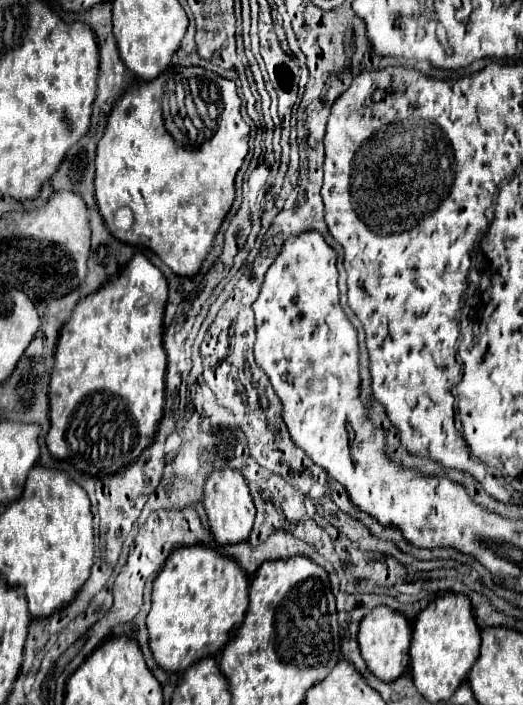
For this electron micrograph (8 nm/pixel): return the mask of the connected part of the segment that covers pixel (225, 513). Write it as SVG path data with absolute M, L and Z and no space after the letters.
M225 469L215 473L205 483L205 499L203 499L209 527L219 545L233 545L249 539L249 533L253 529L255 519L255 505L249 495L249 487L245 483L245 477L235 469Z

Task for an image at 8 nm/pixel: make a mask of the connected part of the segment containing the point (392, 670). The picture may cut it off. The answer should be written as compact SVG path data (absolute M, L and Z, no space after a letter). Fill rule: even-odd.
M375 607L363 621L359 629L359 649L361 657L365 659L369 671L385 683L395 681L401 677L409 667L409 645L411 645L411 621L403 615L397 615L395 611L389 611L389 607Z

